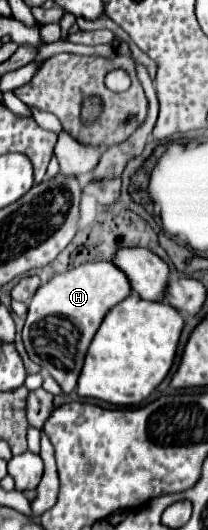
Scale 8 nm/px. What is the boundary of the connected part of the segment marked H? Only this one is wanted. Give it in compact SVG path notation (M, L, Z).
M112 261L84 263L62 275L54 275L36 291L28 307L22 339L30 359L48 369L64 393L72 393L94 333L100 329L106 313L122 303L130 293L132 285L126 273Z

